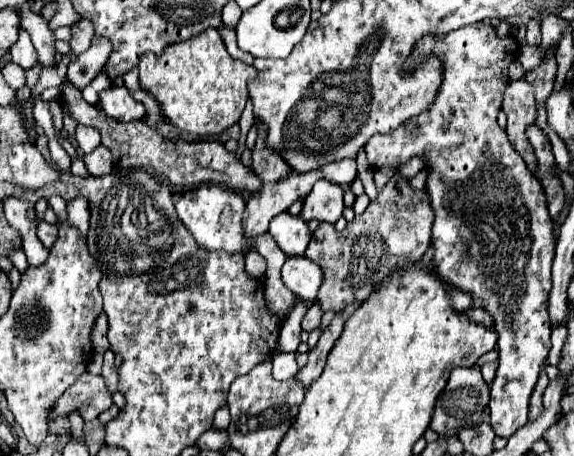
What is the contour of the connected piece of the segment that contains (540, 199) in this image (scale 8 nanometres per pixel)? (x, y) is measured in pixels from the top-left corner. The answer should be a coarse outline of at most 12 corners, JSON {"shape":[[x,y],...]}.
{"shape":[[422,37],[428,111],[368,139],[424,155],[438,275],[498,333],[490,425],[528,421],[550,351],[554,223],[496,123],[518,43]]}

